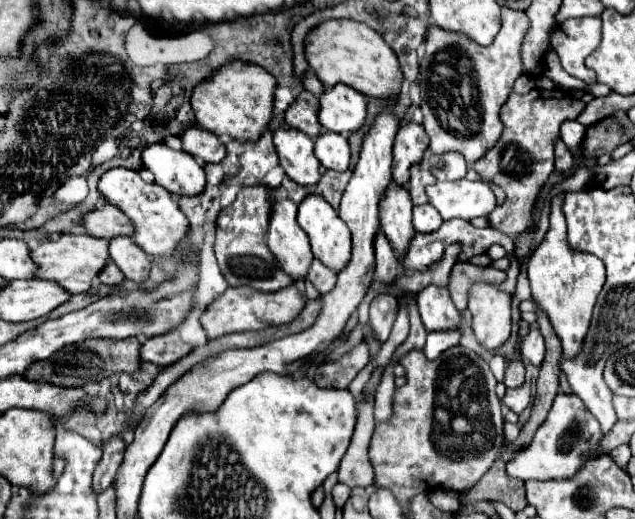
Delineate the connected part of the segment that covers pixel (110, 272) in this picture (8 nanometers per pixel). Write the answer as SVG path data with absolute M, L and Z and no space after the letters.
M109 263L109 265L103 269L103 273L99 273L99 281L101 281L103 285L115 287L115 285L121 285L123 279L125 279L125 275L117 269L115 263Z

